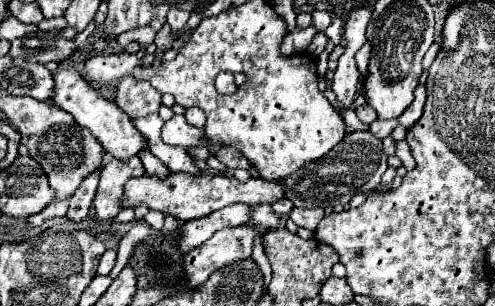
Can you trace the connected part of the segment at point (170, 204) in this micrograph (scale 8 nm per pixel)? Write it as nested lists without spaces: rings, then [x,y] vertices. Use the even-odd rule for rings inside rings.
[[[169,173],[165,179],[157,175],[143,175],[127,181],[123,191],[123,207],[139,207],[145,205],[149,209],[161,211],[163,215],[173,215],[179,223],[205,217],[217,209],[223,209],[233,203],[273,203],[283,197],[283,187],[277,181],[265,181],[251,177],[247,183],[239,183],[235,177],[221,177],[221,175],[191,175],[191,173]]]

